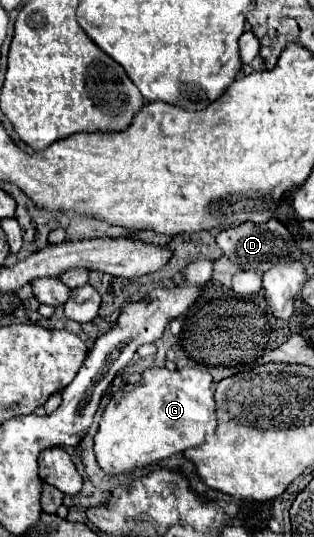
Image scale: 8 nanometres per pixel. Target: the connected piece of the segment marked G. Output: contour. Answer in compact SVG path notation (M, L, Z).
M152 367L142 373L140 383L118 389L102 413L94 437L94 455L100 469L112 477L142 469L160 459L200 447L216 429L212 377L200 369L168 371Z

